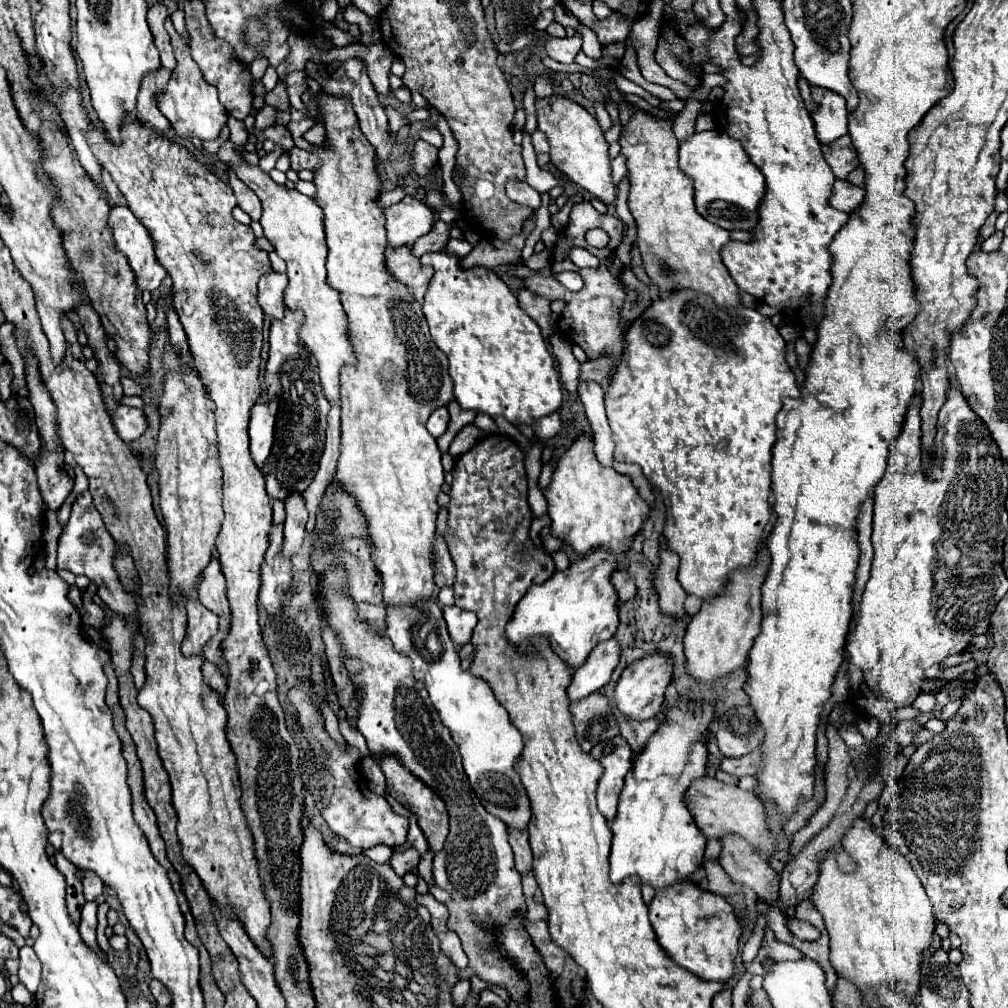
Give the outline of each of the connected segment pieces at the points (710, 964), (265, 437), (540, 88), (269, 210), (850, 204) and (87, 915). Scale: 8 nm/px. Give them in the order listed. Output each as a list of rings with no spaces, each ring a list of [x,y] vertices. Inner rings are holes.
[[[692,882],[670,886],[670,890],[658,890],[650,904],[650,922],[658,944],[678,966],[708,982],[726,984],[734,976],[734,960],[740,950],[738,940],[742,930],[734,908],[724,896],[702,890]]]
[[[258,402],[250,412],[250,426],[248,426],[250,456],[260,470],[264,468],[264,462],[266,462],[272,442],[274,442],[276,412],[278,412],[276,402],[266,402],[266,404]]]
[[[538,76],[533,89],[537,97],[547,97],[553,94],[552,83],[545,77]]]
[[[232,142],[222,144],[222,148],[218,150],[218,158],[226,166],[230,166],[236,172],[236,176],[244,184],[248,184],[248,188],[252,188],[256,196],[262,200],[260,224],[264,228],[264,236],[272,242],[272,246],[276,246],[274,250],[288,266],[286,274],[290,278],[290,286],[286,290],[286,306],[304,314],[306,320],[300,332],[300,340],[318,362],[324,398],[328,402],[340,404],[340,372],[344,366],[352,366],[356,362],[356,354],[350,342],[350,334],[346,328],[348,318],[342,310],[338,292],[330,288],[330,284],[326,282],[328,248],[324,238],[324,212],[314,202],[314,198],[308,198],[296,190],[288,190],[286,186],[272,182],[272,178],[264,174],[258,166],[246,164],[242,156],[234,152]]]
[[[836,180],[834,184],[834,192],[832,192],[832,198],[830,198],[830,204],[842,212],[854,212],[862,206],[864,202],[864,196],[866,196],[866,190],[860,188],[860,186],[854,186],[850,182],[842,182],[842,180]]]
[[[86,902],[84,910],[82,910],[82,918],[80,918],[80,934],[82,934],[82,940],[100,956],[106,960],[106,954],[98,948],[96,944],[96,910],[98,910],[98,904],[96,902]]]

